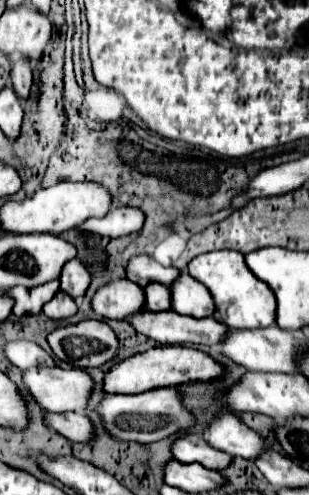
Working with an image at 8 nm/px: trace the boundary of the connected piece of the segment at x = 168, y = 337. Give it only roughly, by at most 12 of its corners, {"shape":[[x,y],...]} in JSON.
{"shape":[[176,311],[138,313],[138,333],[162,345],[220,343],[228,333],[214,317]]}

